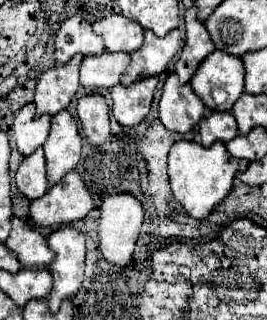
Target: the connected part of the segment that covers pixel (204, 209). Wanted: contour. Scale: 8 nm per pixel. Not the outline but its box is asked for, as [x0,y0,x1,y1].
[169,140,248,218]

